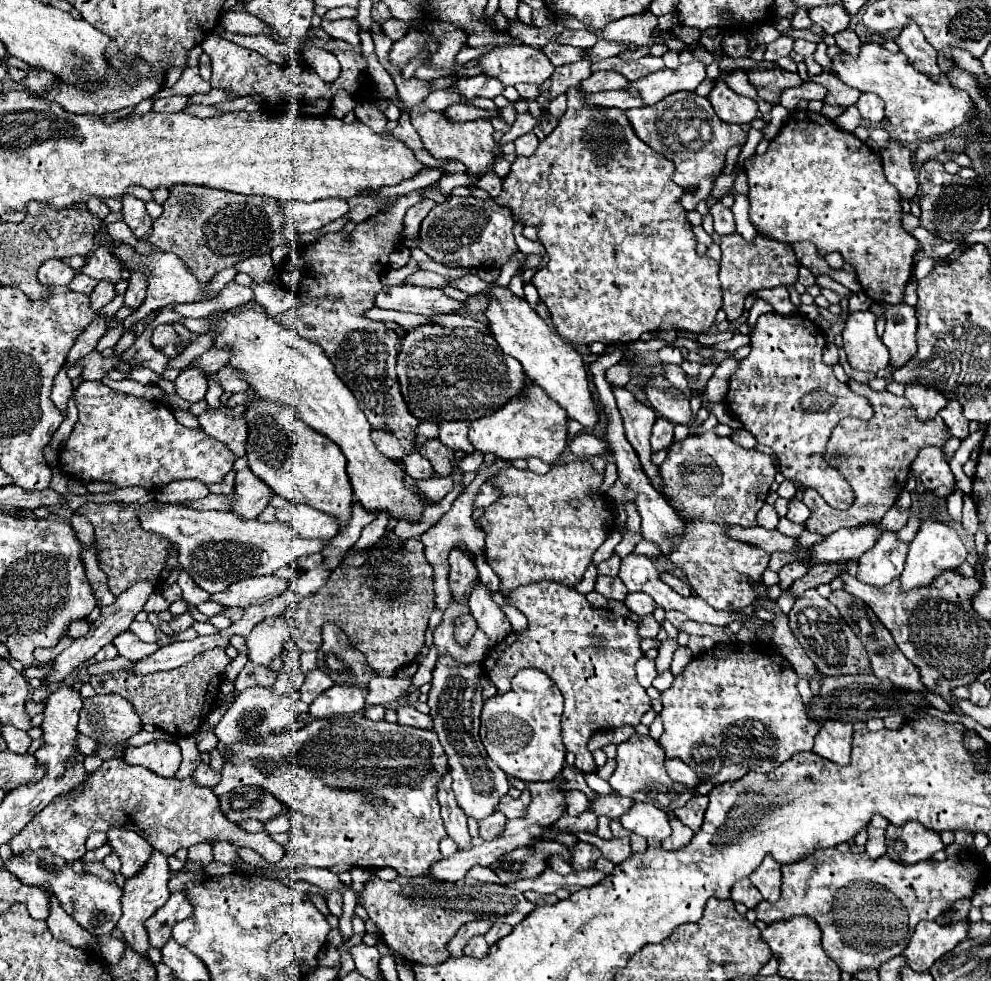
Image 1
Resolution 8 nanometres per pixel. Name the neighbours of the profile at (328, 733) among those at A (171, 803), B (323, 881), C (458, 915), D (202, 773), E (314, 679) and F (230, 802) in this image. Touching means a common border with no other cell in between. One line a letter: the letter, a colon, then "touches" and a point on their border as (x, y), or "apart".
A: touches (284, 855)
B: touches (308, 866)
C: touches (413, 876)
D: touches (220, 780)
E: apart
F: touches (262, 788)

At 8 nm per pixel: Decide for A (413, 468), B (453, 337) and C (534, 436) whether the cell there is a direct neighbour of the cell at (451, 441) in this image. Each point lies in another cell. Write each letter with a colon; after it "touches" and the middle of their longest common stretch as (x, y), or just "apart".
A: apart
B: touches (454, 420)
C: touches (468, 437)

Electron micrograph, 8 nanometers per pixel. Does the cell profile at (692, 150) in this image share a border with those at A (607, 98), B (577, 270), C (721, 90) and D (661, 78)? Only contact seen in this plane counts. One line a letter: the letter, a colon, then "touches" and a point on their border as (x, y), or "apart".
A: touches (634, 107)
B: touches (654, 150)
C: touches (717, 114)
D: touches (668, 95)

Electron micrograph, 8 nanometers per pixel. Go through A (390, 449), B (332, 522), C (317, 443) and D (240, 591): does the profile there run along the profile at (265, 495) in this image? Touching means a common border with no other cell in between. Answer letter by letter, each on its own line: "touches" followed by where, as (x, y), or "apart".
A: apart
B: apart
C: touches (261, 479)
D: apart

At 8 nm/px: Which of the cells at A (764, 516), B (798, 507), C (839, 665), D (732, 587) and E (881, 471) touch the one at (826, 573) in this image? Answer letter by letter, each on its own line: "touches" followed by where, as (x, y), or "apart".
A: apart
B: apart
C: touches (805, 590)
D: apart
E: apart

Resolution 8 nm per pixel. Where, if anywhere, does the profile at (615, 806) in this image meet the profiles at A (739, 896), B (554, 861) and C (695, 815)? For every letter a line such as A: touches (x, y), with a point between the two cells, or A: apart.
A: apart
B: apart
C: apart

